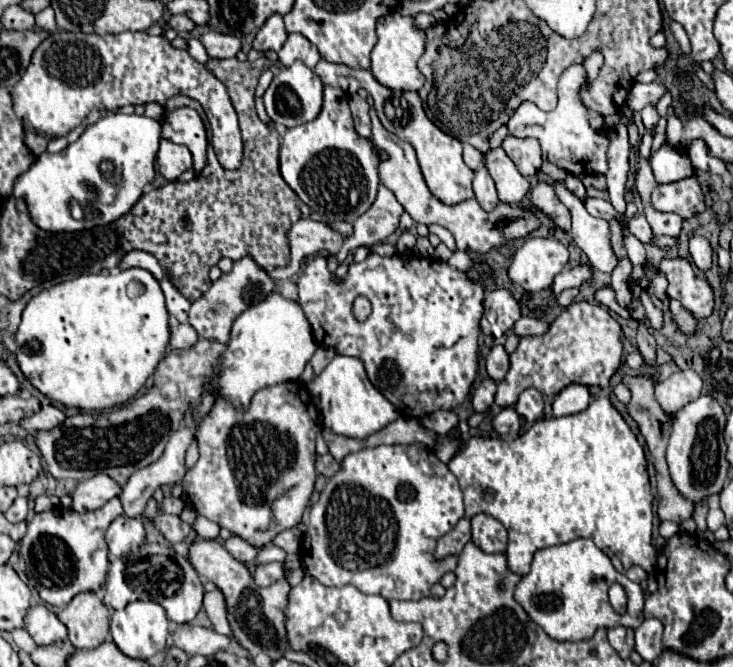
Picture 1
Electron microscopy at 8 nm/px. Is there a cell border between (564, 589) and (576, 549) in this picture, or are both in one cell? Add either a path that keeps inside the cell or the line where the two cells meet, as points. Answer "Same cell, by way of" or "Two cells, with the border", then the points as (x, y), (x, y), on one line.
Same cell, by way of (574, 588)

